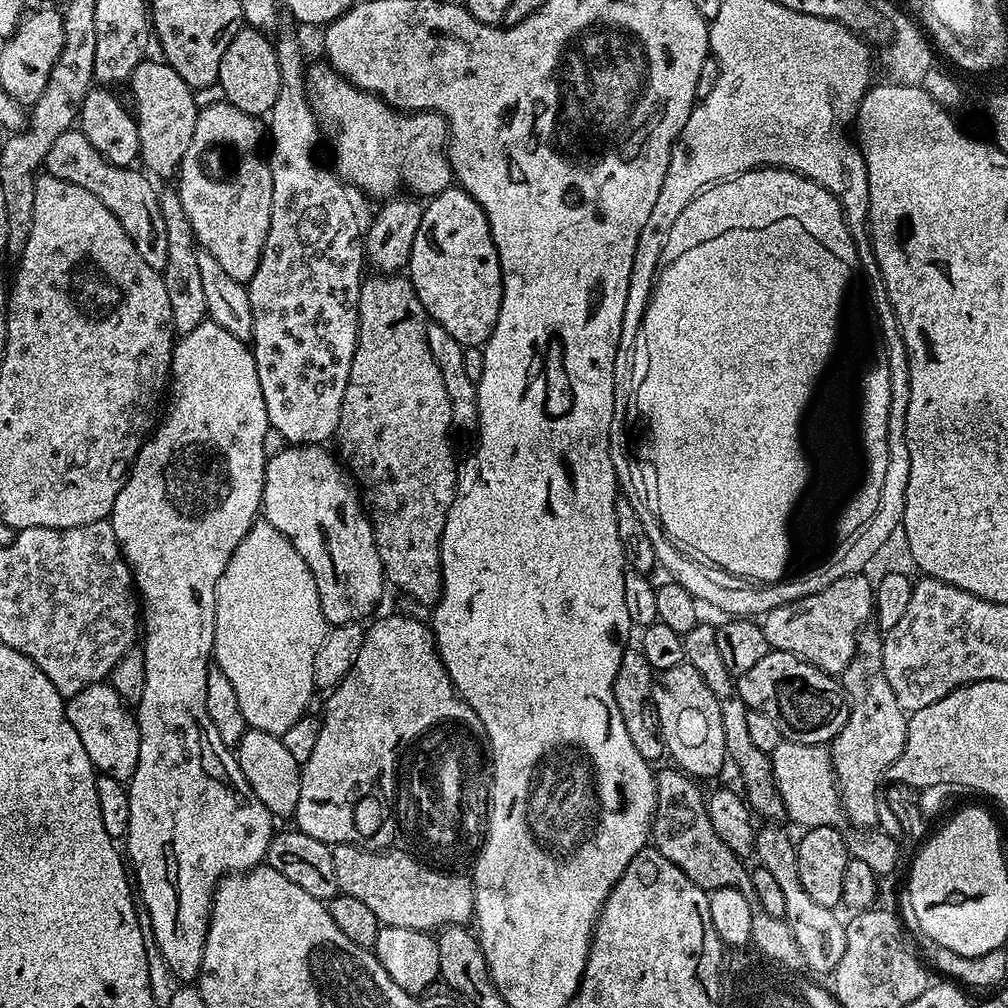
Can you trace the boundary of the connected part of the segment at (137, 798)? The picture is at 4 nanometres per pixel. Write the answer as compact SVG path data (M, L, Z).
M210 318L204 319L201 324L194 326L194 330L190 330L190 334L179 337L175 341L172 349L172 366L170 369L170 391L166 396L166 411L163 413L162 419L157 423L151 436L145 440L144 445L141 446L139 454L130 465L128 478L125 480L122 490L118 494L118 498L112 507L112 515L110 517L112 525L114 526L114 534L120 543L120 553L124 555L124 559L128 561L128 566L132 570L132 579L134 587L138 593L139 599L142 601L142 651L144 653L144 665L146 666L146 690L142 690L142 698L139 704L135 705L134 715L136 717L136 725L140 727L140 745L138 746L138 766L134 770L131 780L127 781L126 787L128 790L128 797L130 798L130 826L128 827L128 835L126 843L128 843L128 852L126 848L126 856L130 861L131 871L134 873L134 884L138 889L138 900L142 905L143 911L146 913L146 924L150 929L150 936L156 939L156 948L160 951L160 956L164 959L164 964L173 972L174 975L180 979L180 982L192 982L200 975L200 967L202 966L202 958L204 957L204 947L206 946L206 934L208 933L208 923L212 917L212 895L216 893L216 887L220 881L229 874L243 874L250 868L254 868L265 863L268 855L268 847L274 835L274 817L271 812L266 810L266 806L262 806L262 802L258 802L258 794L254 794L254 790L250 790L250 782L246 782L246 778L242 774L242 770L236 761L235 751L228 747L226 742L222 742L222 737L218 734L217 727L211 721L210 713L206 710L206 680L207 668L210 661L213 659L212 647L214 646L214 622L216 621L216 587L218 586L218 578L222 578L222 570L226 570L226 566L230 562L230 558L234 554L234 550L238 550L238 542L242 542L242 538L246 538L246 534L252 529L253 524L257 523L258 517L262 512L262 505L264 502L264 466L266 457L264 454L264 439L268 433L270 425L268 422L268 415L266 414L266 402L262 398L262 386L258 386L258 370L256 369L256 360L252 357L252 349L247 343L238 338L234 338L234 334L230 334L230 330L222 330L222 326L218 326Z

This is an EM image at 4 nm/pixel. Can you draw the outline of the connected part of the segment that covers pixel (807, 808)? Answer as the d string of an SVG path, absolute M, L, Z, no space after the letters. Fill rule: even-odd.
M784 740L770 754L773 778L784 800L787 819L807 830L818 826L836 826L845 819L840 807L836 776L832 773L832 753L823 744L796 744Z

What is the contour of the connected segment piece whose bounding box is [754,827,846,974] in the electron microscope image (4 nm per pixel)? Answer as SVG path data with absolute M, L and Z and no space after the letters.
M761 827L756 834L756 851L754 853L759 867L770 870L770 874L778 882L782 889L782 895L786 902L786 910L783 919L787 920L790 930L794 934L794 942L798 942L800 959L803 967L812 972L835 972L838 962L842 962L842 953L846 951L845 921L839 920L833 909L826 906L818 906L806 890L802 890L802 882L798 878L798 858L793 837L788 837L780 828Z

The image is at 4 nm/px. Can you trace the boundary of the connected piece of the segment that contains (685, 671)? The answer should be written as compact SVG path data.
M687 662L674 666L670 670L659 673L652 685L652 704L656 708L656 723L660 726L660 739L664 741L667 755L672 755L671 763L684 775L705 782L716 776L724 768L728 755L726 738L723 737L722 713L719 702L703 681L702 674Z

